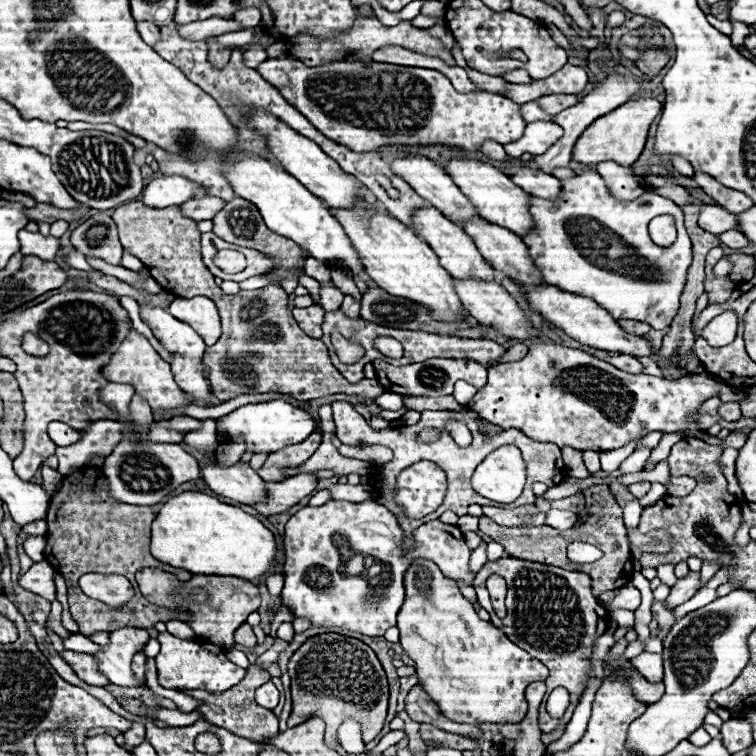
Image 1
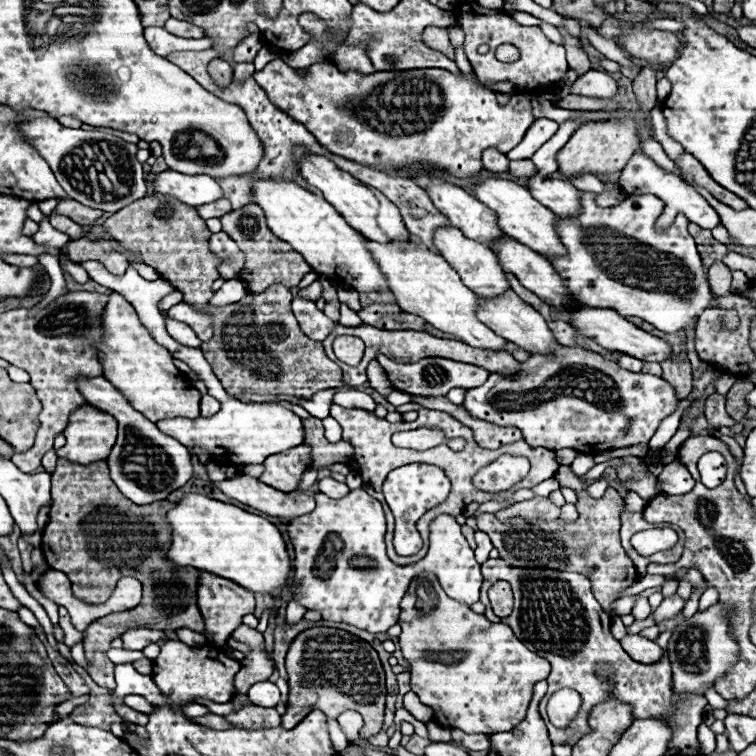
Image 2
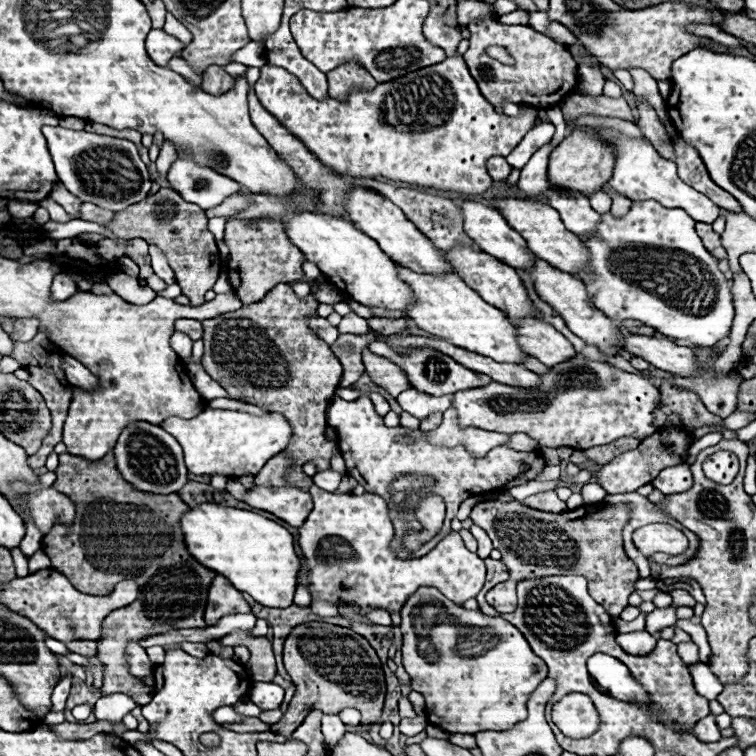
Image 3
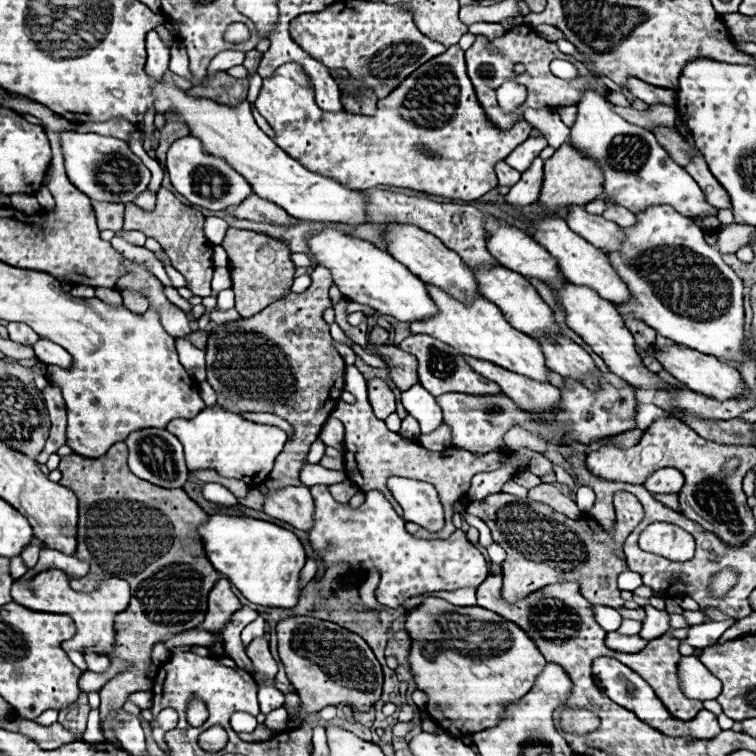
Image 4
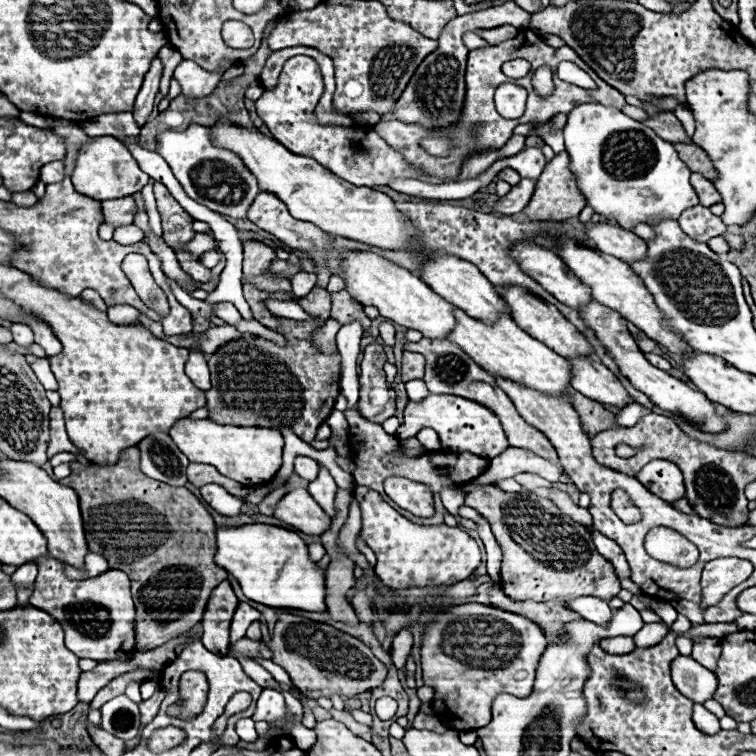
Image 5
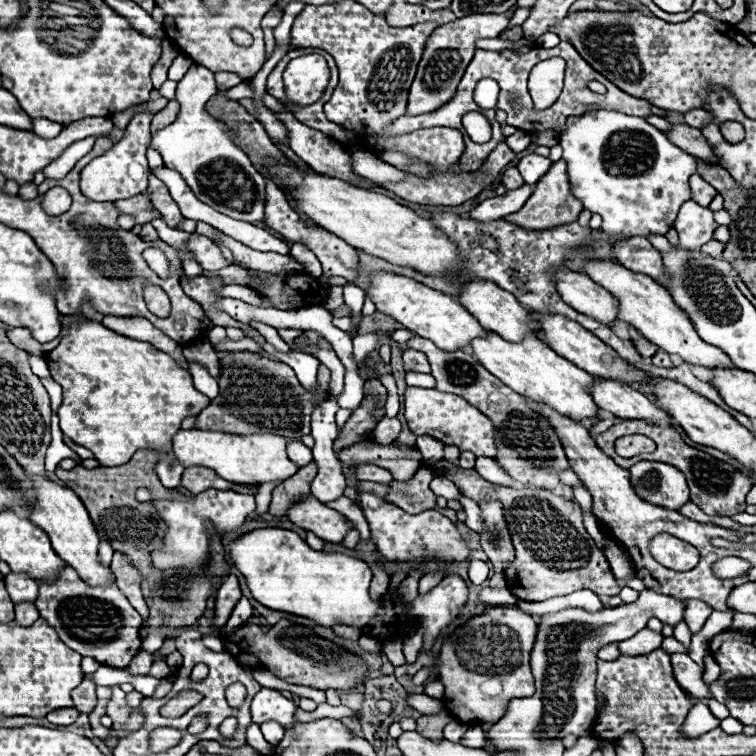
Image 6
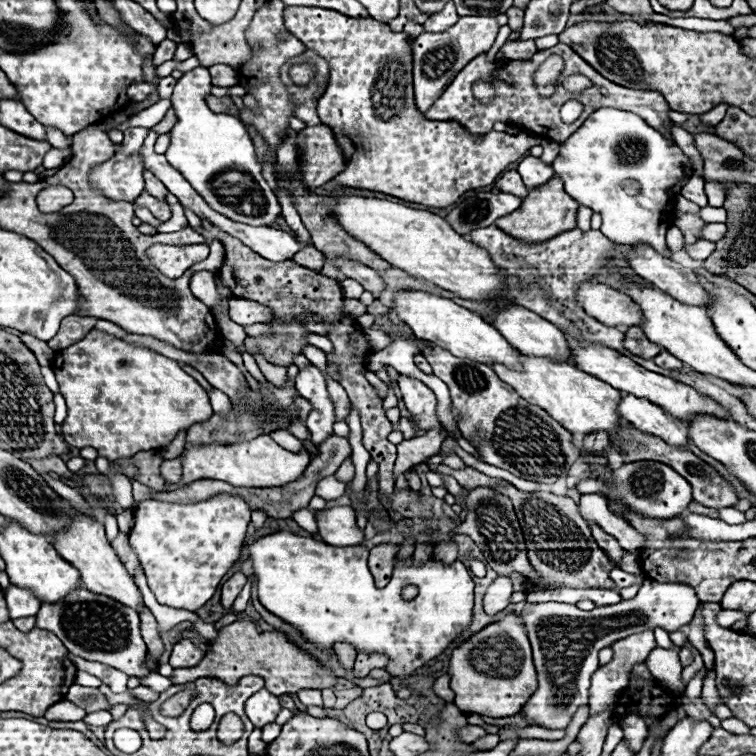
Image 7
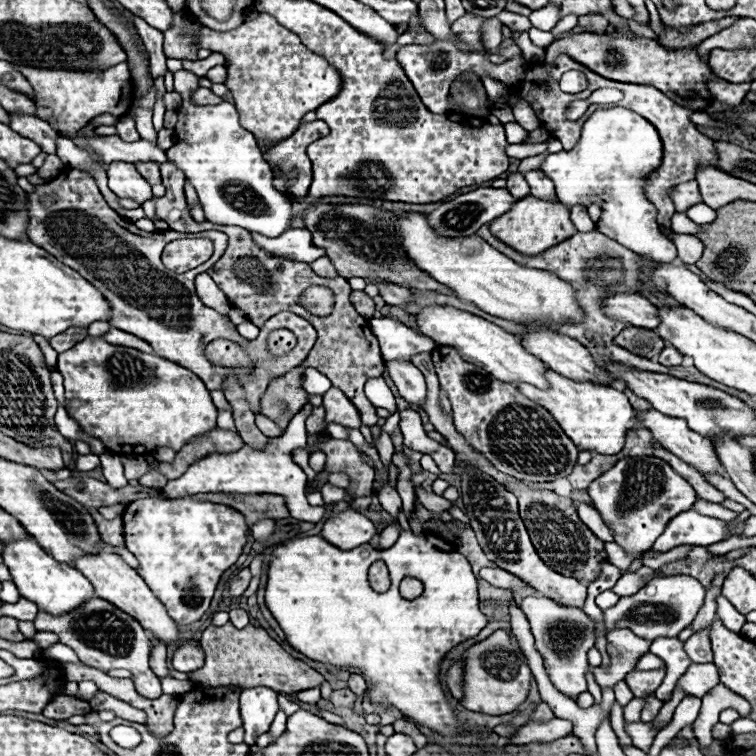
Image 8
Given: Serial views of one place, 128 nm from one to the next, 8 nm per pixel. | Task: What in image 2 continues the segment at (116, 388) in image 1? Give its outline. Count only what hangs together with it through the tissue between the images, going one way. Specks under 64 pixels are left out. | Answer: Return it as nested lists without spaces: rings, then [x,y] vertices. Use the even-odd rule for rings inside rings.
[[[102,376],[80,378],[78,384],[80,384],[80,392],[88,402],[92,402],[92,406],[106,410],[118,420],[118,440],[110,456],[106,458],[106,462],[114,484],[128,500],[132,500],[138,506],[166,500],[170,492],[178,490],[192,478],[194,468],[192,468],[192,456],[188,448],[176,442],[174,438],[168,438],[166,434],[162,434],[156,428],[156,424],[144,418],[138,410],[134,410],[124,398],[124,394],[120,394],[120,390],[116,390],[108,380],[104,380]]]

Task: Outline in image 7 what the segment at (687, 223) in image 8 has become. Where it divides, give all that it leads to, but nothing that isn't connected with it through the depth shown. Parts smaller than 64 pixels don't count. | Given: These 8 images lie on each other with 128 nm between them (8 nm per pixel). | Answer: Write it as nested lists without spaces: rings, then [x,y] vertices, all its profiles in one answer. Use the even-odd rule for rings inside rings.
[[[708,224],[704,228],[704,232],[702,232],[702,238],[712,240],[712,242],[718,242],[720,238],[724,238],[724,230],[726,230],[724,224]]]

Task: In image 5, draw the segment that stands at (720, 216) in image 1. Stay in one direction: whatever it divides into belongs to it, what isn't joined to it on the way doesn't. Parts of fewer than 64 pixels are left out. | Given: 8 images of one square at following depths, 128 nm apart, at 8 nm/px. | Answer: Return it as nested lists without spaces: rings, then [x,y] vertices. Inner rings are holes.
[[[598,102],[576,106],[568,114],[568,124],[564,126],[564,140],[566,152],[570,154],[570,168],[578,178],[578,188],[586,196],[588,206],[592,206],[596,214],[602,214],[608,220],[616,220],[618,226],[626,230],[630,230],[638,222],[650,222],[654,218],[676,220],[684,210],[688,210],[688,206],[700,204],[696,190],[690,186],[692,172],[678,158],[672,144],[658,138],[644,124],[628,118],[618,108],[602,106]]]

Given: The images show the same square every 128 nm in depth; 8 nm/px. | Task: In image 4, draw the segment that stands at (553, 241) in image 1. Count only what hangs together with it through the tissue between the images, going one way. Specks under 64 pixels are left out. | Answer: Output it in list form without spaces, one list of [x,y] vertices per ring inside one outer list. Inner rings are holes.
[[[648,206],[648,210],[640,210],[640,214],[636,214],[634,226],[622,230],[624,230],[624,242],[620,244],[620,250],[616,250],[616,254],[608,254],[608,260],[614,266],[620,280],[624,280],[624,284],[628,286],[630,300],[614,304],[616,310],[622,316],[642,320],[646,326],[654,328],[660,336],[670,338],[672,342],[682,344],[686,348],[734,362],[748,360],[748,352],[744,350],[742,280],[732,272],[730,266],[722,262],[722,254],[704,242],[702,230],[692,222],[692,218],[676,214],[672,206]]]

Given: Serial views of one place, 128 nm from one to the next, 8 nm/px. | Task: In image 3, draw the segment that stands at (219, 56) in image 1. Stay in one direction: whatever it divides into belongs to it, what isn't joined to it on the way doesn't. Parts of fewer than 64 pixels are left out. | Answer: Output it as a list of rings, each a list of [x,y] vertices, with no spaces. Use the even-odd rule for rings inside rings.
[[[208,66],[208,70],[204,70],[204,80],[202,80],[204,92],[222,94],[228,92],[232,86],[234,86],[234,78],[222,66]]]

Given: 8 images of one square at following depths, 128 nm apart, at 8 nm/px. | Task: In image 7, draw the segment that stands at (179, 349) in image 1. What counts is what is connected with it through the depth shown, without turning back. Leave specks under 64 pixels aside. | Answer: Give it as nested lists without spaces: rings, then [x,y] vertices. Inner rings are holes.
[[[212,388],[212,390],[208,392],[208,396],[210,396],[210,402],[212,402],[214,412],[220,412],[220,414],[226,418],[228,412],[230,412],[230,400],[228,400],[228,396],[226,396],[224,392],[216,390],[216,388]]]

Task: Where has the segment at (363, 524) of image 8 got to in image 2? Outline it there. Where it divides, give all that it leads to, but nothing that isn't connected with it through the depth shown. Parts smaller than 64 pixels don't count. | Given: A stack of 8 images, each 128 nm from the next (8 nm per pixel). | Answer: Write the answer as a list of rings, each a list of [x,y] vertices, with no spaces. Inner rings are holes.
[[[234,474],[224,482],[216,482],[214,486],[220,488],[226,496],[246,506],[286,520],[294,520],[302,514],[308,514],[316,506],[314,496],[300,492],[280,492],[272,486],[266,486],[258,478],[250,478],[246,474]]]

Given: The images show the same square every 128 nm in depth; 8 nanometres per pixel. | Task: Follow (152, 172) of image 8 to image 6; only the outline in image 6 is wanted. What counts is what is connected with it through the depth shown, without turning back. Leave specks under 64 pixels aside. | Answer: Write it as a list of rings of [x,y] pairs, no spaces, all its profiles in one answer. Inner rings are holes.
[[[152,174],[148,180],[150,180],[150,184],[148,184],[148,190],[146,190],[146,192],[148,192],[154,208],[162,214],[162,220],[164,220],[170,228],[178,230],[178,224],[184,220],[184,216],[180,214],[180,210],[178,210],[176,202],[172,200],[168,188],[166,188],[164,182],[160,182],[154,174]]]

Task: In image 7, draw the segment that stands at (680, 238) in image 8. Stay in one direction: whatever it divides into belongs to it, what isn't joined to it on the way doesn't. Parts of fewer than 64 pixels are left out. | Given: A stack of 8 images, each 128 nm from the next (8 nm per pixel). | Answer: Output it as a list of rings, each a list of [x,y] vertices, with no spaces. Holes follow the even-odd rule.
[[[698,240],[692,246],[686,246],[686,252],[694,258],[694,260],[704,260],[708,258],[708,254],[712,254],[712,250],[716,250],[716,244],[710,240]]]

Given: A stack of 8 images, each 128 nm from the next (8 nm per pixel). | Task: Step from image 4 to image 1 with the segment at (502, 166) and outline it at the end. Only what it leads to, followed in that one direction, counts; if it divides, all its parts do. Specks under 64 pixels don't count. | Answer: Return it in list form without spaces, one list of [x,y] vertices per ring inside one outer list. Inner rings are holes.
[[[492,140],[482,142],[482,154],[486,154],[488,158],[494,158],[494,160],[500,160],[500,162],[504,162],[504,160],[506,160],[506,152],[504,152],[502,144],[492,142]]]

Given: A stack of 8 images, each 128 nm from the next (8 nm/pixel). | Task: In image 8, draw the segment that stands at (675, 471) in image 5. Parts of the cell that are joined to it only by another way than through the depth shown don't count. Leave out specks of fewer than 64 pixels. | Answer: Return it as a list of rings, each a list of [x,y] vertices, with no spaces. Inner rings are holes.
[[[652,456],[622,458],[614,468],[590,482],[586,490],[596,502],[602,520],[612,530],[616,544],[620,544],[626,552],[636,554],[650,550],[654,540],[666,530],[668,522],[676,514],[690,510],[696,502],[696,492],[692,486],[664,460]]]

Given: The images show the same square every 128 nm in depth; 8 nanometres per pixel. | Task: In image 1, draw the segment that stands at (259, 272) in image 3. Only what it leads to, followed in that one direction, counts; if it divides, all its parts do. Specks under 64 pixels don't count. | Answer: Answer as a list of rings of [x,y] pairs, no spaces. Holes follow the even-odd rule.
[[[234,198],[232,202],[226,202],[224,210],[220,210],[220,214],[216,214],[216,218],[212,218],[212,232],[220,238],[224,238],[226,242],[232,242],[236,246],[244,246],[244,248],[254,248],[258,252],[264,252],[268,256],[272,256],[276,260],[276,270],[274,274],[282,276],[282,288],[288,294],[292,294],[298,286],[298,276],[302,274],[300,262],[300,246],[296,246],[296,242],[288,240],[288,238],[280,238],[278,234],[272,234],[272,230],[268,230],[264,226],[264,220],[260,218],[260,212],[256,210],[256,206],[252,206],[252,202],[244,200],[244,198]]]

